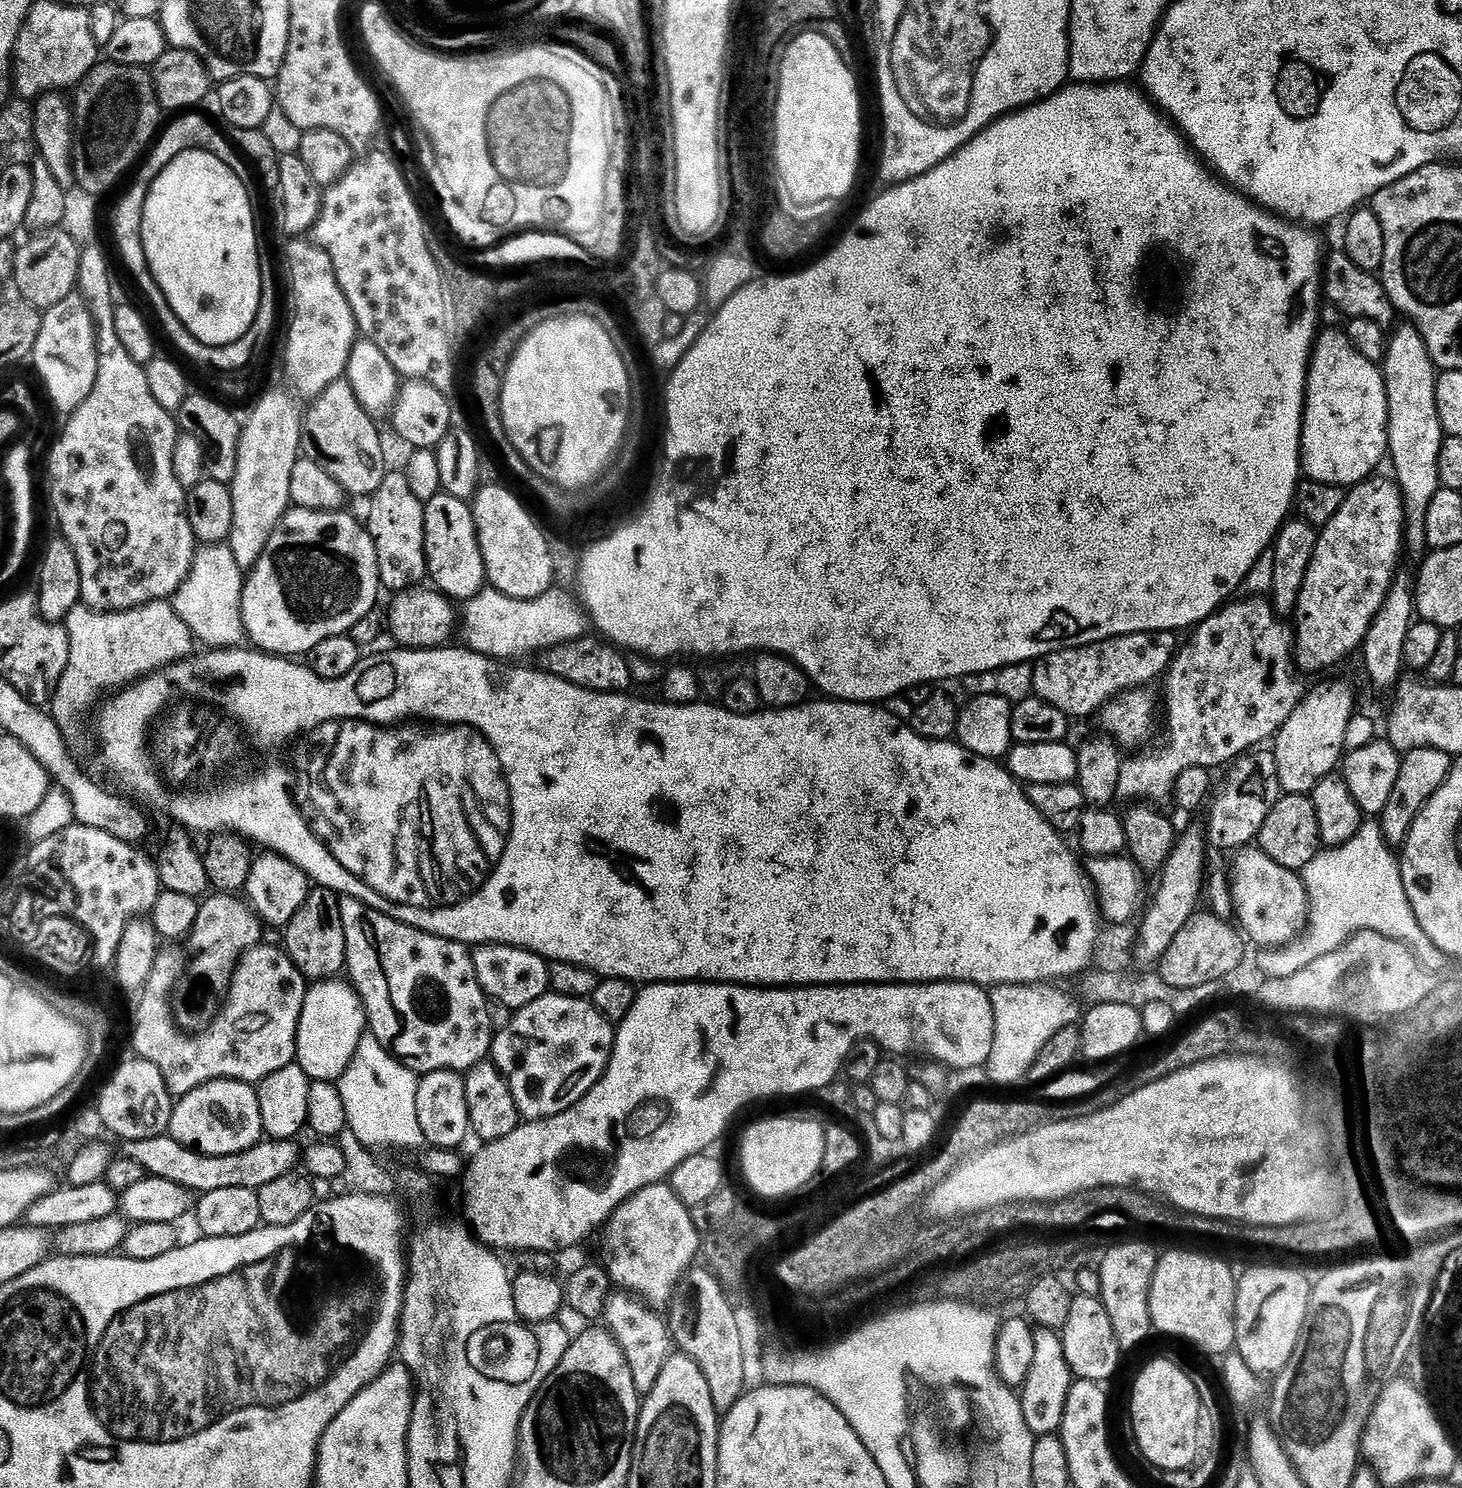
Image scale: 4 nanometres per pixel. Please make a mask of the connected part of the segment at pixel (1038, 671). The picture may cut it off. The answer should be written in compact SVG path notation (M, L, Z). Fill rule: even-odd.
M1135 632L1087 644L1081 648L1061 648L1059 652L1051 652L1049 656L1035 661L1033 693L1042 702L1058 706L1058 710L1062 710L1069 718L1090 716L1096 711L1099 713L1105 705L1123 696L1125 692L1144 690L1149 687L1147 684L1154 683L1156 679L1159 681L1176 658L1176 639L1178 636L1175 632Z

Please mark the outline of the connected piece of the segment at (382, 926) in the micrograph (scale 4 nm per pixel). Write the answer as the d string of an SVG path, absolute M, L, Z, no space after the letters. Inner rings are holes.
M367 903L360 904L353 916L351 913L347 929L349 937L364 935L372 943L368 964L361 966L360 977L354 980L356 993L364 1005L370 1035L378 1038L378 1042L382 1042L382 1046L401 1064L417 1074L438 1070L463 1074L479 1064L491 1053L494 1027L488 1013L490 1001L480 989L471 951L457 940L447 940L423 932L421 928L411 928L377 908L369 908Z

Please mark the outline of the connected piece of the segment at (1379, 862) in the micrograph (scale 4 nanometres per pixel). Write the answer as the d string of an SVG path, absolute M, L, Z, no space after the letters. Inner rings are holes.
M1366 822L1350 842L1321 850L1303 868L1302 879L1308 891L1310 927L1291 944L1263 953L1260 964L1269 977L1292 976L1316 958L1337 951L1360 931L1377 931L1407 945L1417 961L1432 960L1432 964L1440 964L1440 956L1432 952L1434 942L1428 944L1430 938L1410 906L1397 853L1384 841L1379 823Z

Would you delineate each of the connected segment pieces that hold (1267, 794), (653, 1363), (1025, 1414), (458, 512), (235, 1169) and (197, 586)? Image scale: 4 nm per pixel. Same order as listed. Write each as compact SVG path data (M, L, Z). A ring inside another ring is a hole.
M1253 750L1235 761L1227 772L1228 781L1221 786L1220 793L1218 788L1207 809L1207 843L1213 849L1243 850L1259 837L1262 822L1266 822L1266 814L1270 814L1270 810L1282 795L1278 782L1278 766L1271 751Z
M616 1292L608 1297L603 1321L605 1327L622 1346L626 1355L627 1365L630 1366L630 1374L633 1375L635 1389L642 1396L646 1396L654 1388L662 1368L672 1352L672 1339L669 1325L643 1301L633 1298L629 1293Z
M1037 1327L1034 1336L1034 1362L1026 1374L1024 1387L1019 1389L1022 1418L1033 1436L1056 1436L1066 1414L1066 1398L1074 1383L1070 1357L1064 1349L1064 1337L1057 1329Z
M437 491L437 496L427 497L424 506L424 549L428 563L427 579L434 585L435 591L443 592L453 602L472 600L486 587L488 575L482 558L480 543L476 537L476 519L472 513L471 503L462 498L454 498L449 492Z
M171 1135L156 1136L154 1139L131 1140L123 1143L123 1155L138 1162L149 1175L166 1178L181 1185L193 1194L210 1190L227 1190L229 1186L242 1186L259 1190L274 1178L293 1175L302 1160L302 1148L291 1140L269 1140L255 1144L250 1150L229 1156L207 1156L204 1152L188 1148Z
M210 544L197 551L186 582L174 597L177 614L190 626L192 635L209 649L238 648L245 643L242 622L242 594L246 579L245 569L234 562L234 554L224 544Z

